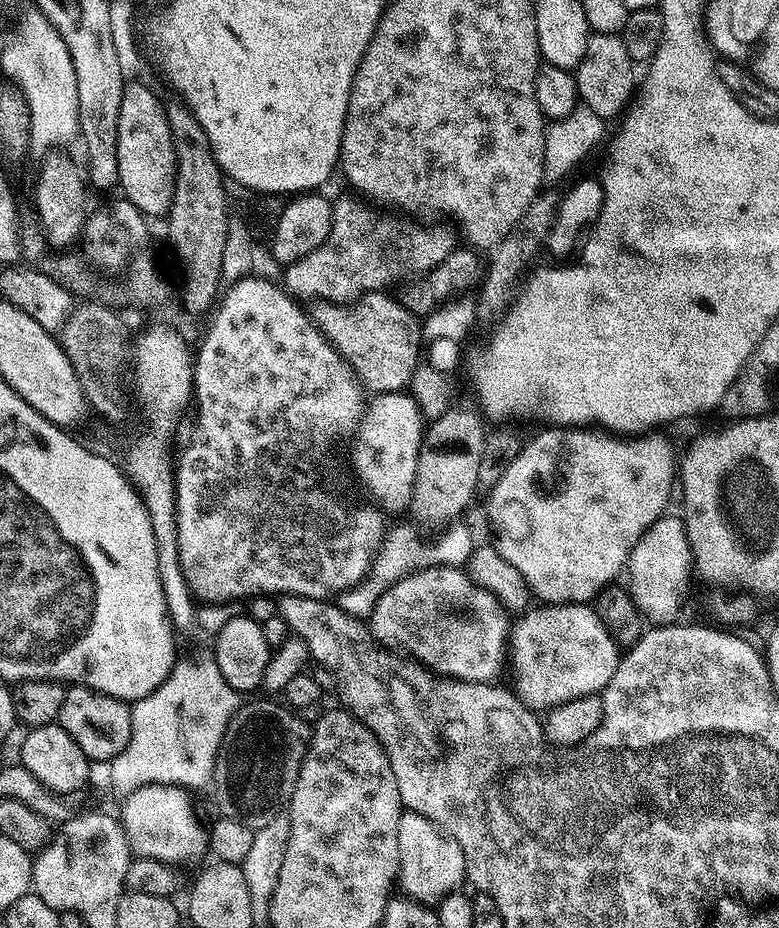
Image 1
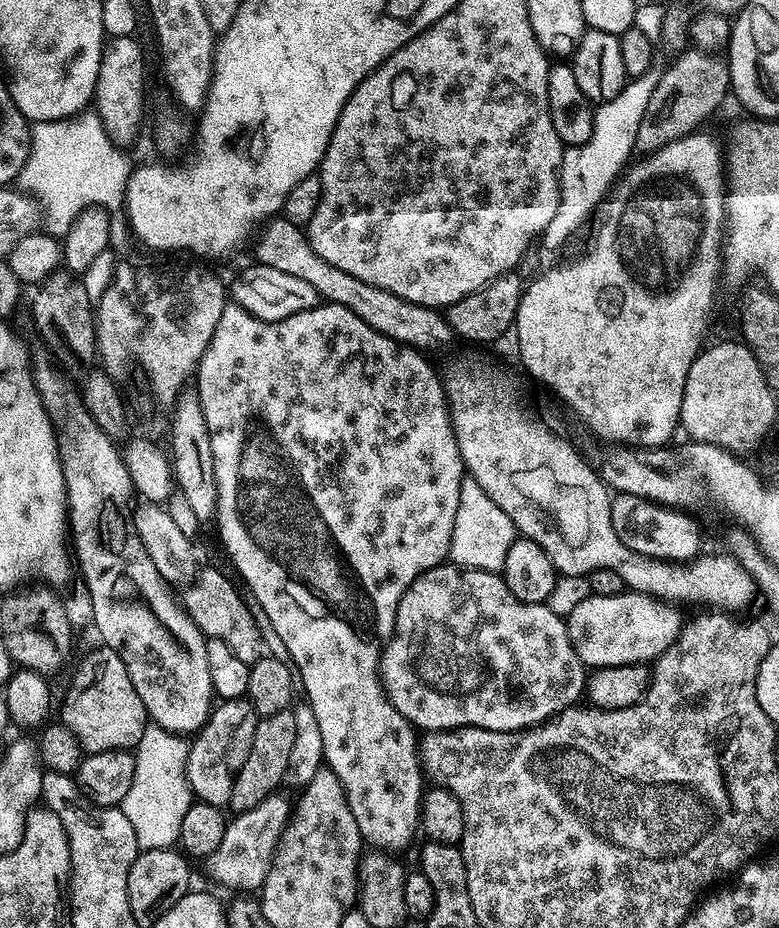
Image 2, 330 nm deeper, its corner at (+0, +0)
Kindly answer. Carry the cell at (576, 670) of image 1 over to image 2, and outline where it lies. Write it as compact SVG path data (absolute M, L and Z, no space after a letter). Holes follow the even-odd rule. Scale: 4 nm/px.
M625 590L614 598L586 597L569 612L566 623L570 642L589 669L622 667L655 661L676 641L682 619L675 610L671 603L654 596Z

